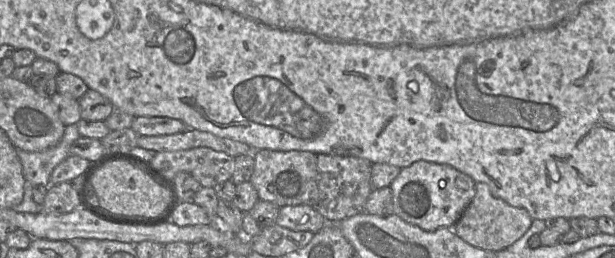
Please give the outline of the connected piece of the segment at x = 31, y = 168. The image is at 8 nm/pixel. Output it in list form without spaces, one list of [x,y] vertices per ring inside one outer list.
[[[77,124],[65,127],[61,140],[54,146],[40,152],[17,149],[25,181],[32,186],[49,186],[53,170],[69,156],[71,145],[80,137]]]

